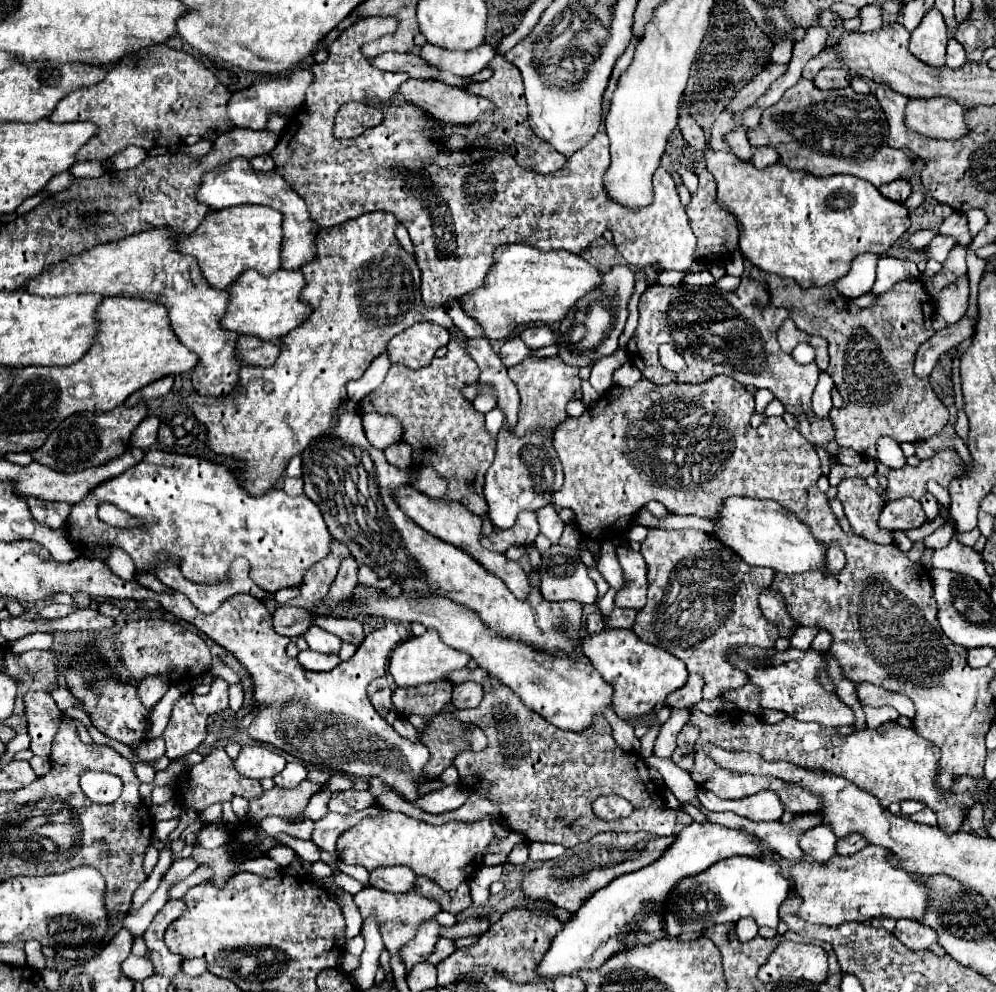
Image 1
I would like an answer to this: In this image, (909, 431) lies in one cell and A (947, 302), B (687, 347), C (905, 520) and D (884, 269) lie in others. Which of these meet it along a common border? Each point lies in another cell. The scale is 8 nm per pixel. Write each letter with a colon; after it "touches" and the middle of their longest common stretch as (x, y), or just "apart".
A: touches (934, 305)
B: touches (769, 298)
C: apart
D: touches (899, 281)

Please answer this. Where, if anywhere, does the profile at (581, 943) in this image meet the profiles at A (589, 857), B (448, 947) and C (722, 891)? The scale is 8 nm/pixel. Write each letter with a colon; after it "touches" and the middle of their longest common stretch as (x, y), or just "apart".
A: touches (622, 874)
B: apart
C: touches (697, 875)

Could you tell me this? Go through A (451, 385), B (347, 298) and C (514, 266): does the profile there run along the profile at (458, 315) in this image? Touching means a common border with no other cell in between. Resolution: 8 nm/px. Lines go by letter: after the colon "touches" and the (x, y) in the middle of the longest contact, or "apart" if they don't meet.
A: touches (462, 331)
B: touches (450, 316)
C: touches (472, 317)

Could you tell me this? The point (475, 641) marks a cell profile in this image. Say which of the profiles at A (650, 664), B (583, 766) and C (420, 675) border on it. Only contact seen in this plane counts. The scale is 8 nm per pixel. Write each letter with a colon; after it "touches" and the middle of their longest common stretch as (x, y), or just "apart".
A: touches (606, 683)
B: touches (538, 713)
C: touches (449, 645)

